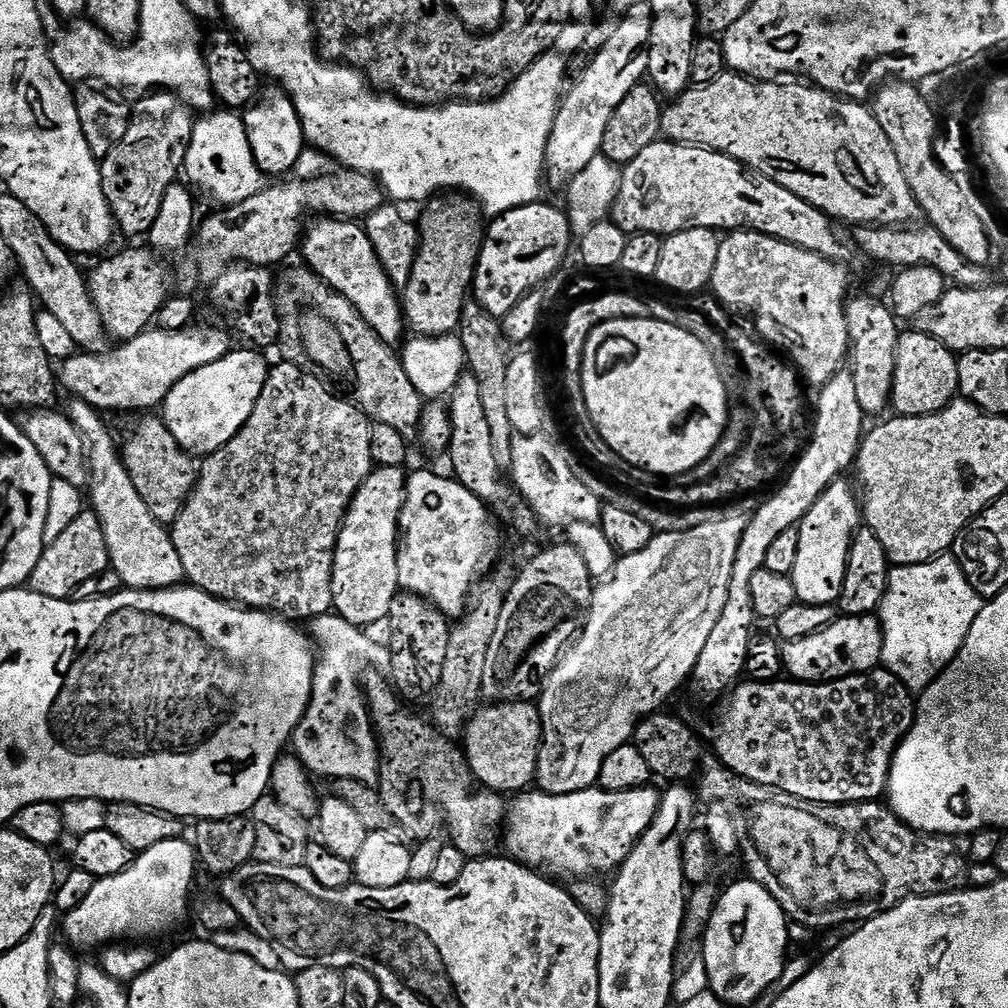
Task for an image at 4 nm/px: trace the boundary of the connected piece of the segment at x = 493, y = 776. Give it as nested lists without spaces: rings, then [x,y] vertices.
[[[504,702],[499,706],[481,707],[473,712],[470,723],[462,732],[462,751],[468,761],[468,767],[475,779],[480,780],[485,789],[501,794],[520,794],[533,787],[536,773],[540,767],[540,746],[542,729],[540,713],[537,705],[532,702]]]

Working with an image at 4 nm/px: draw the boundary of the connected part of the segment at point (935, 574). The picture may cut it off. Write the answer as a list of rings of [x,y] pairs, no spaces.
[[[945,554],[921,564],[893,567],[878,609],[884,631],[883,667],[893,672],[909,692],[923,693],[962,650],[966,634],[970,634],[970,626],[974,626],[974,618],[978,618],[985,603],[985,597],[970,586],[955,555]]]

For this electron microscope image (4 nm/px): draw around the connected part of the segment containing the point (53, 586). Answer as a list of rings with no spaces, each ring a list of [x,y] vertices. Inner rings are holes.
[[[92,510],[81,512],[66,531],[58,538],[47,541],[43,554],[38,558],[38,566],[34,566],[30,587],[38,594],[46,594],[46,598],[67,600],[82,582],[94,578],[98,574],[109,571],[109,559],[103,527]]]

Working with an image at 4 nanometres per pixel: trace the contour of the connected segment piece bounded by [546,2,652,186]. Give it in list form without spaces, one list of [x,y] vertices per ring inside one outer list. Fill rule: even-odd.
[[[646,2],[633,3],[632,9],[620,17],[618,30],[607,33],[604,44],[588,61],[586,74],[567,89],[556,110],[548,143],[546,180],[549,185],[567,185],[579,172],[586,170],[594,157],[601,155],[602,137],[610,114],[618,110],[618,102],[645,79],[648,70],[648,43],[652,25],[652,7]]]

